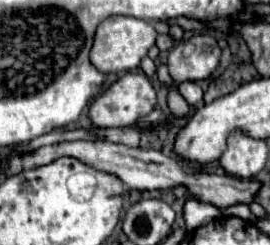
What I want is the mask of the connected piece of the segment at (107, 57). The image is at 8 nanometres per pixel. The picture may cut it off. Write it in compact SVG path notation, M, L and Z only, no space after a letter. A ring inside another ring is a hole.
M109 17L105 19L95 33L95 43L91 49L91 63L105 73L121 73L135 71L147 51L155 45L157 31L151 23L135 17Z

